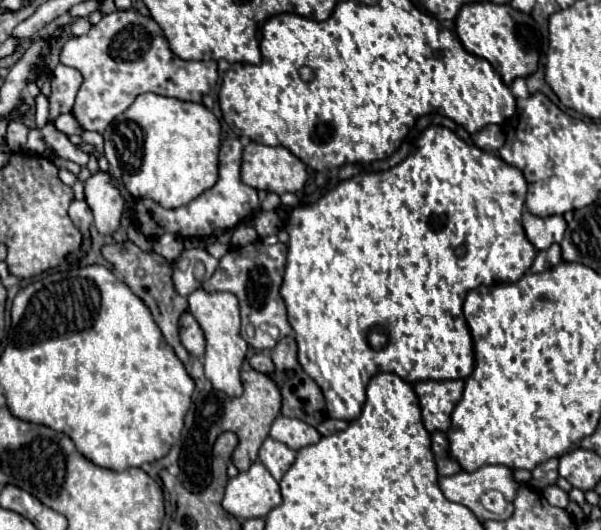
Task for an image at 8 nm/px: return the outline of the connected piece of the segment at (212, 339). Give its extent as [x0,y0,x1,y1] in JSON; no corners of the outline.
[189,290,247,396]

